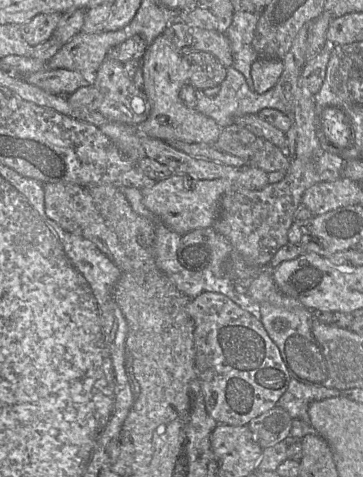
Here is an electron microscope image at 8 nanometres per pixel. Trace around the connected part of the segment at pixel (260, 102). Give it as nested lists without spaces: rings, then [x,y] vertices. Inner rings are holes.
[[[233,66],[227,67],[226,78],[221,84],[221,90],[215,97],[208,97],[204,90],[196,89],[197,110],[216,121],[216,123],[223,129],[233,124],[234,119],[247,114],[258,114],[265,108],[278,109],[287,114],[288,106],[282,101],[281,86],[276,85],[264,94],[258,94],[252,91],[245,77]]]

